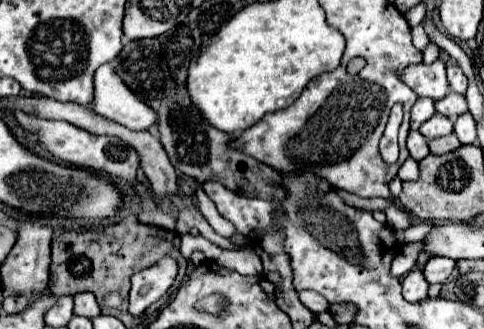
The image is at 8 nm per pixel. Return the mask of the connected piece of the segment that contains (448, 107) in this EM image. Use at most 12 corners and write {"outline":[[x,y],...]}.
{"outline":[[445,95],[435,103],[437,113],[455,121],[467,111],[465,95]]}

